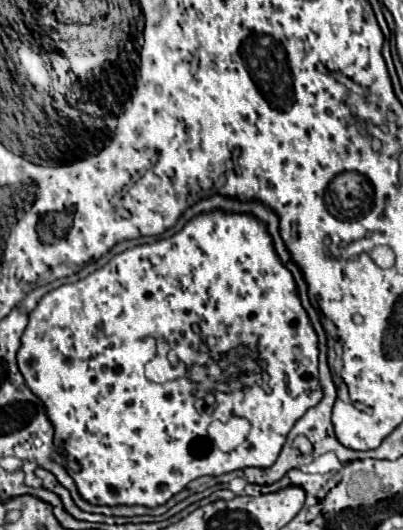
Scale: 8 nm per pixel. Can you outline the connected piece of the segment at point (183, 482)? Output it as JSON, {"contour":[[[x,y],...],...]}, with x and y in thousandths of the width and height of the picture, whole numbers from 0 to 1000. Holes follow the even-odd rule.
{"contour":[[[529,394],[519,402],[484,406],[429,447],[395,451],[385,458],[365,458],[365,462],[350,462],[350,466],[325,466],[325,470],[285,481],[266,500],[256,500],[236,515],[216,519],[211,526],[151,538],[151,542],[122,549],[117,557],[107,557],[102,568],[92,572],[92,579],[72,594],[72,613],[67,613],[62,628],[57,628],[57,636],[52,636],[52,658],[42,666],[42,689],[47,689],[47,700],[62,711],[67,730],[112,764],[117,787],[122,787],[122,794],[132,802],[132,813],[136,813],[136,832],[132,836],[146,840],[146,832],[151,832],[156,843],[161,843],[161,855],[196,874],[196,892],[176,892],[176,900],[181,900],[181,908],[186,908],[186,915],[196,923],[196,934],[211,945],[221,945],[226,953],[270,953],[270,957],[290,957],[290,953],[400,957],[429,934],[454,926],[469,915],[469,908],[484,908],[494,900],[509,900],[509,896],[538,900],[538,896],[558,896],[558,892],[573,892],[573,889],[588,889],[588,885],[608,885],[608,881],[667,885],[687,870],[687,862],[697,855],[697,843],[707,836],[707,825],[722,813],[722,806],[737,798],[737,791],[747,791],[762,772],[782,768],[801,753],[801,734],[792,726],[792,696],[787,696],[787,689],[792,689],[792,640],[787,640],[787,628],[782,628],[782,621],[777,621],[777,613],[767,606],[762,587],[747,575],[747,564],[742,564],[742,553],[737,553],[737,538],[732,538],[732,526],[727,526],[722,511],[692,492],[692,485],[682,477],[677,451],[667,443],[667,436],[663,436],[663,421],[653,421],[653,417],[643,417],[643,413],[633,413],[628,406],[613,406],[613,402],[568,402],[568,398],[548,398],[548,394]],[[504,632],[509,636],[529,632],[538,640],[538,651],[529,658],[529,674],[533,677],[538,677],[538,670],[533,670],[538,662],[573,662],[583,651],[608,651],[608,655],[638,655],[648,677],[663,685],[663,696],[653,704],[648,723],[638,719],[633,726],[623,726],[628,734],[578,738],[573,742],[573,749],[568,749],[573,760],[578,760],[573,768],[524,772],[514,764],[519,757],[514,757],[509,742],[499,742],[489,734],[489,723],[479,723],[479,711],[474,715],[434,715],[434,719],[395,726],[395,723],[365,719],[360,708],[355,708],[360,685],[370,677],[380,677],[380,670],[385,670],[385,640],[409,636],[429,651],[429,670],[444,674],[449,681],[459,681],[464,689],[479,689],[489,681],[489,643],[484,640],[504,640]],[[568,787],[608,787],[623,798],[623,813],[618,813],[618,821],[613,821],[603,840],[593,840],[588,847],[578,847],[568,855],[553,855],[514,825],[514,806],[519,806],[519,798],[529,791],[558,794]]]}

